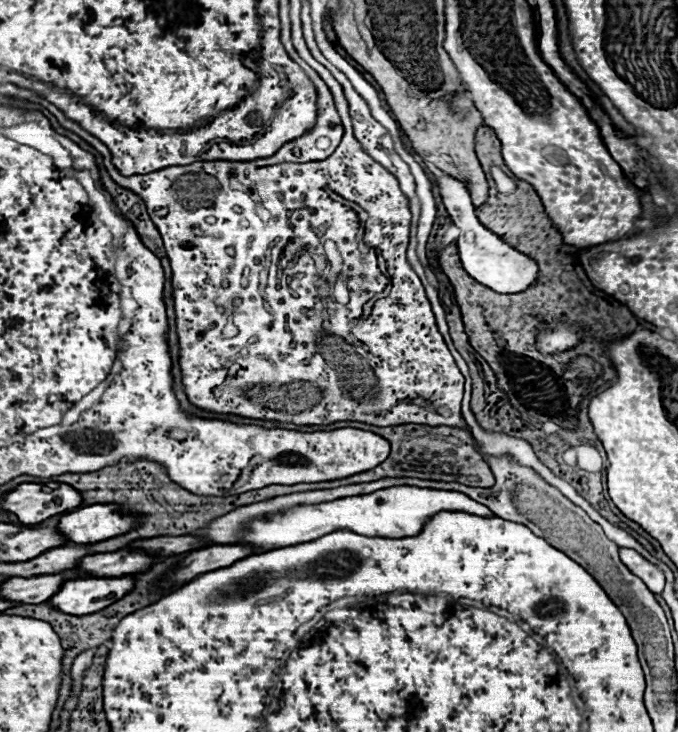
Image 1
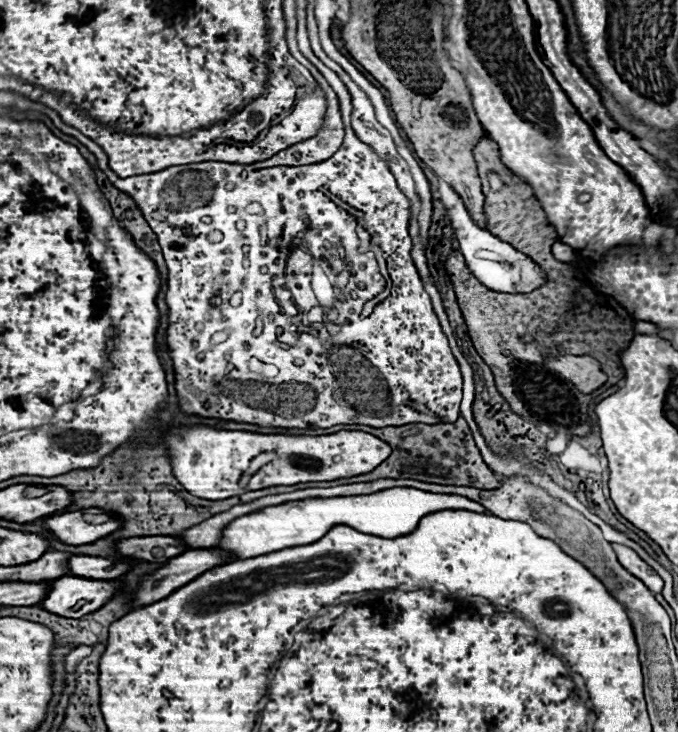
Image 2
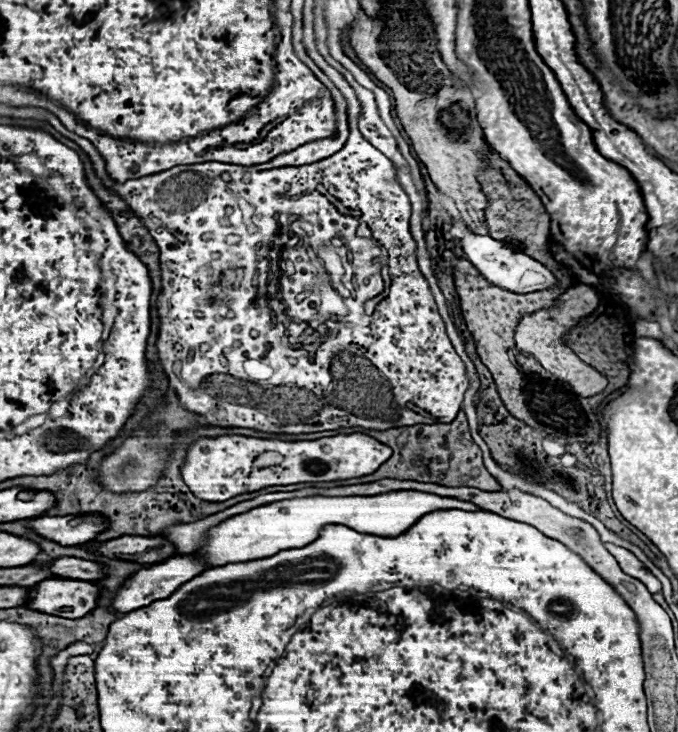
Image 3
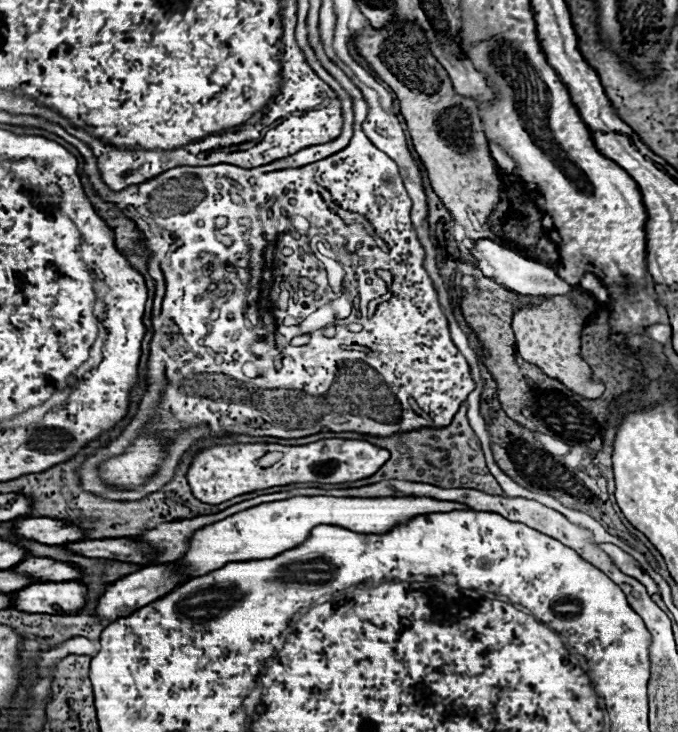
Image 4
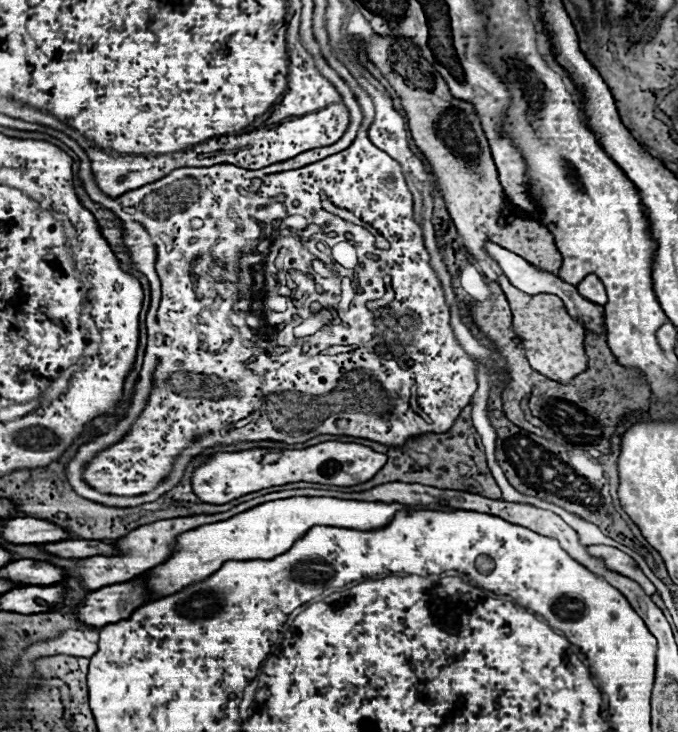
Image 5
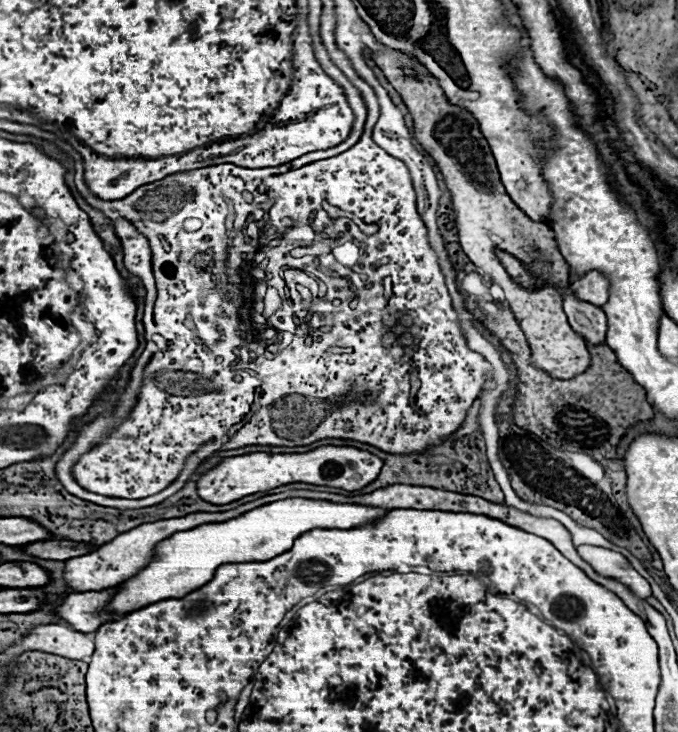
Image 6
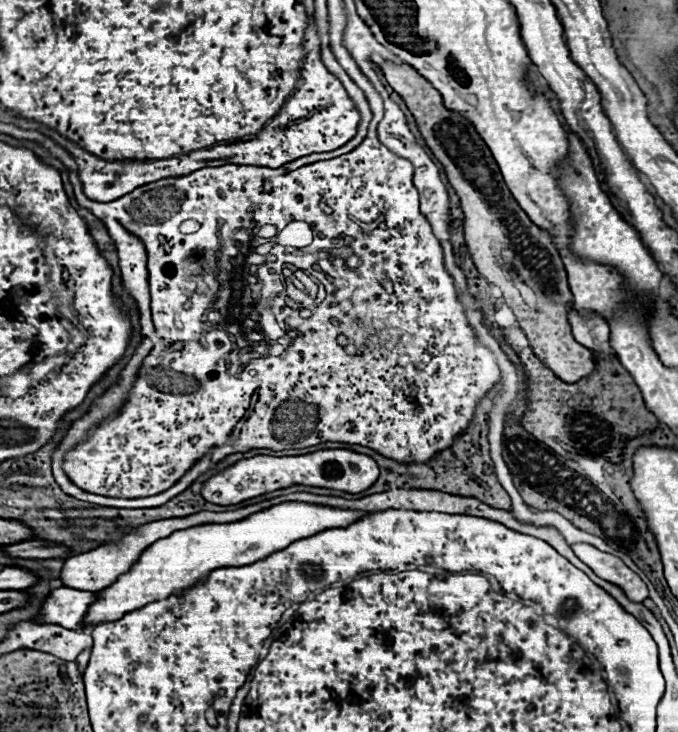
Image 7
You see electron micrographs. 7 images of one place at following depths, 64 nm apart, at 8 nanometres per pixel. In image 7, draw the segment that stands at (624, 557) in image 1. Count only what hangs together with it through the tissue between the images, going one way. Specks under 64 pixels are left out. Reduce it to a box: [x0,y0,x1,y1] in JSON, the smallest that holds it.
[572,544,648,602]

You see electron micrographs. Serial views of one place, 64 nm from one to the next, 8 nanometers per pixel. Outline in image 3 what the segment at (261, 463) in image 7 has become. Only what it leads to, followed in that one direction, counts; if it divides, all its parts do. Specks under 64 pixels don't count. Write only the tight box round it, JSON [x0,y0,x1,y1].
[182,434,392,502]

